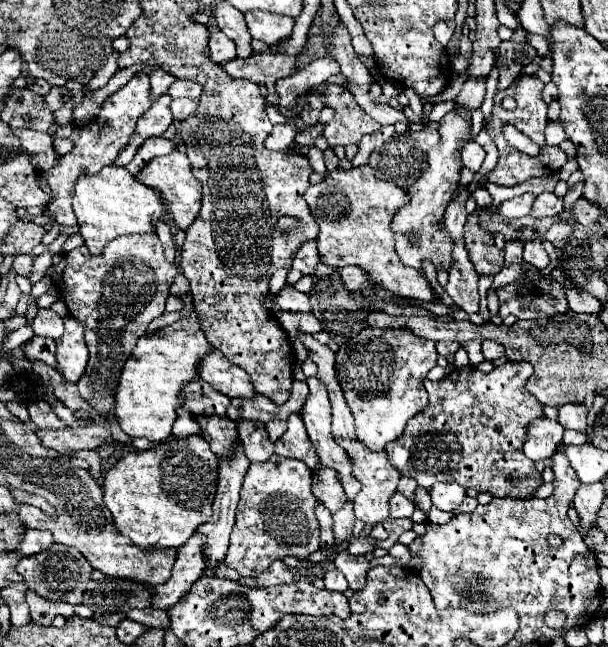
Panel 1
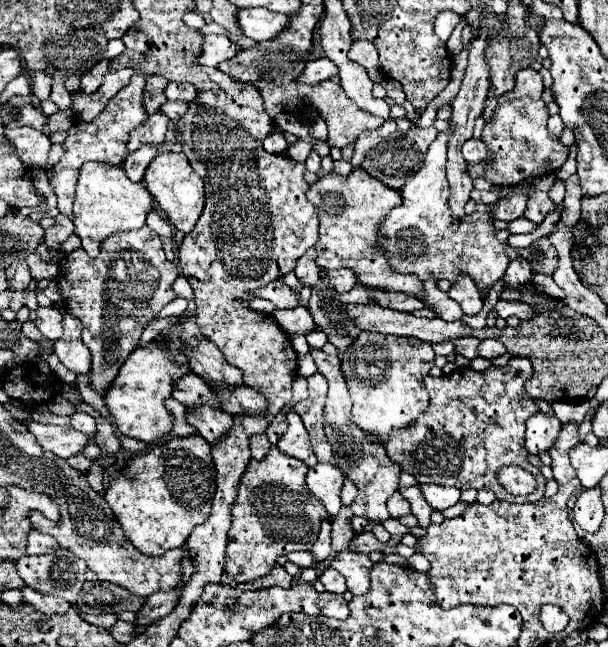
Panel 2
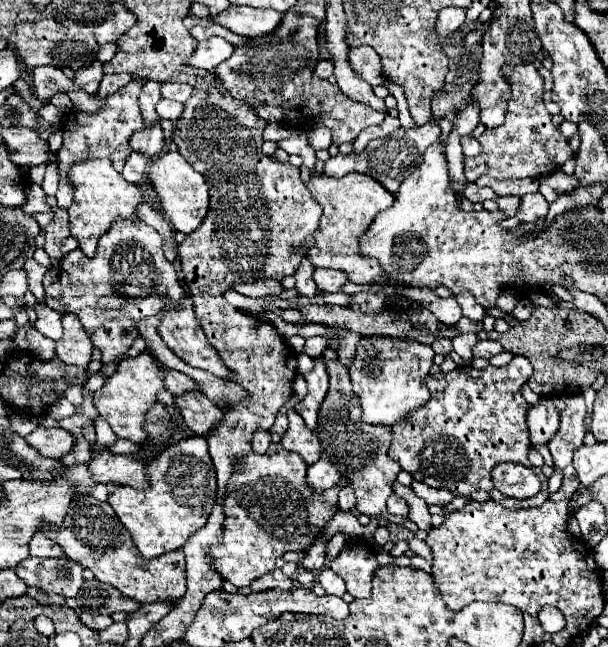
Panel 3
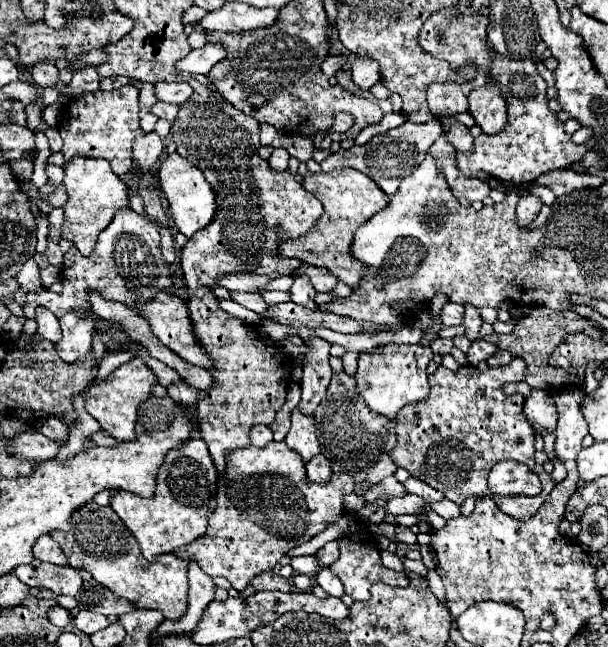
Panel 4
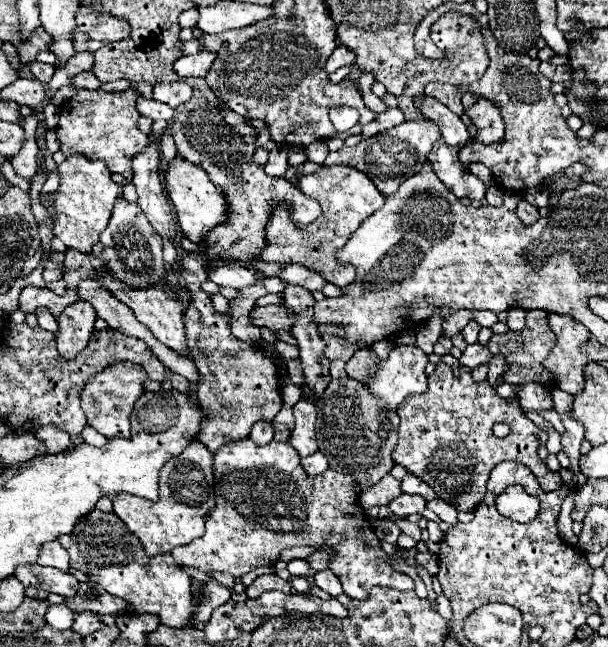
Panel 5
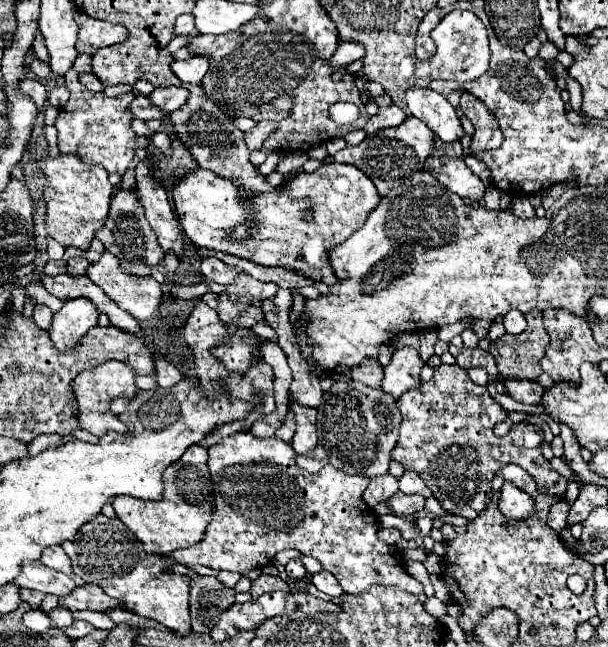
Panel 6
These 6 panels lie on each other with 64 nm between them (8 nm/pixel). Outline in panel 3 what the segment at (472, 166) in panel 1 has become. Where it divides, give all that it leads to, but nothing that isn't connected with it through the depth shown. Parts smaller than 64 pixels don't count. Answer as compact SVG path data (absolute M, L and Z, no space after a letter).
M464 136L462 138L462 148L464 148L464 156L478 156L482 152L480 142L472 136Z

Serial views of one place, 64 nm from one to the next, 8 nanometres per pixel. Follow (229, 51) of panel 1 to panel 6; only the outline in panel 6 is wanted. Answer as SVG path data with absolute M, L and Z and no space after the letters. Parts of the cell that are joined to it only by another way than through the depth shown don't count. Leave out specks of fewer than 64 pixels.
M190 56L186 60L176 60L172 64L172 72L184 82L200 82L208 72L208 58L206 56Z

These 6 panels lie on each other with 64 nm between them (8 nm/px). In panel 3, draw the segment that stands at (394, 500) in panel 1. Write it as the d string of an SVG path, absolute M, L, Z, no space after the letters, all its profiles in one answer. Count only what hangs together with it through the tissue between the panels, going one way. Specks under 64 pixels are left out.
M392 494L388 498L388 512L390 514L398 514L398 516L408 516L408 504L400 496Z

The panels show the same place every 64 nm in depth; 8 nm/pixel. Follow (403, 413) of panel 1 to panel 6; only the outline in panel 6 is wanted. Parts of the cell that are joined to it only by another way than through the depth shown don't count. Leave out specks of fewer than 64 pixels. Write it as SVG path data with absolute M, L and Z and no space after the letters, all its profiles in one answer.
M404 346L398 348L392 354L392 360L388 366L384 366L384 378L380 384L380 390L390 394L394 400L398 400L404 392L420 386L420 370L424 362L418 354L418 350Z

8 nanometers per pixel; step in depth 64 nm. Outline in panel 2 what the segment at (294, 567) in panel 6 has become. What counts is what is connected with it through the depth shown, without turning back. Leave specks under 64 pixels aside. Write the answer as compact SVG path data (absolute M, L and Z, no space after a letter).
M324 518L324 520L322 520L322 526L320 526L318 540L316 540L314 548L312 548L312 554L314 554L316 562L324 562L324 560L330 556L330 552L332 552L330 532L332 532L332 528L330 528L330 520L328 520L328 518Z

